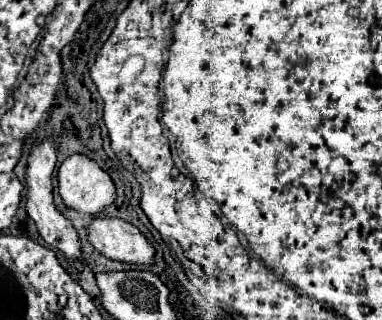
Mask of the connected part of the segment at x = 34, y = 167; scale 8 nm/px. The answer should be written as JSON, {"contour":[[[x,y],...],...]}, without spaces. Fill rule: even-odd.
{"contour":[[[42,141],[32,149],[32,155],[28,157],[28,171],[26,171],[26,187],[28,187],[28,203],[26,203],[26,211],[28,215],[34,219],[38,233],[42,235],[42,239],[50,245],[60,249],[68,259],[78,261],[82,255],[82,245],[80,245],[80,237],[78,231],[74,229],[74,225],[70,223],[70,219],[66,219],[60,211],[56,211],[54,207],[54,199],[52,199],[52,173],[56,167],[56,149],[54,143]]]}

